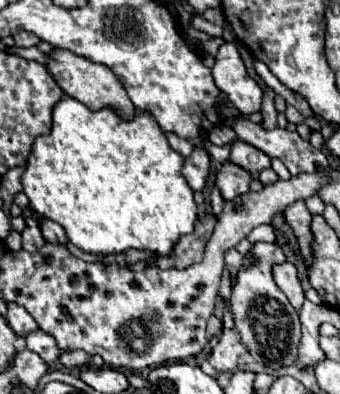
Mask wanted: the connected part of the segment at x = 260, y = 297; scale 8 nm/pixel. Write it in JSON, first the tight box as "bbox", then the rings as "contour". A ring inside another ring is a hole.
{"bbox":[230,242,300,370],"contour":[[[256,242],[250,254],[256,258],[256,262],[246,270],[238,270],[232,286],[230,308],[236,328],[242,336],[244,346],[250,350],[256,362],[266,364],[272,370],[280,366],[292,366],[296,362],[296,348],[300,344],[300,320],[298,312],[288,302],[286,294],[276,286],[272,276],[272,266],[286,262],[286,256],[282,254],[278,244],[266,242]]]}

